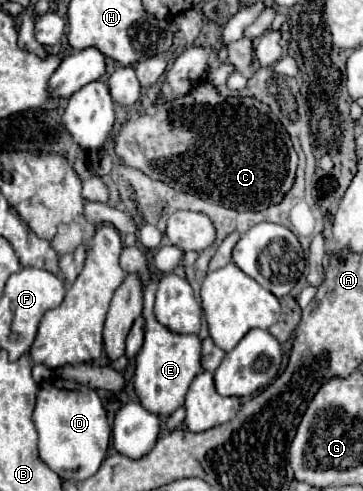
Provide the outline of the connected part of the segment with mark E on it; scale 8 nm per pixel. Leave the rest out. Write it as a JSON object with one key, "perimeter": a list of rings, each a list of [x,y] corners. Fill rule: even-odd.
{"perimeter":[[[158,275],[150,277],[150,283],[144,289],[144,321],[146,321],[146,337],[140,353],[136,355],[136,375],[134,375],[134,391],[144,409],[154,415],[172,415],[178,407],[184,405],[188,387],[192,379],[202,371],[200,365],[200,339],[198,335],[178,335],[170,333],[164,325],[160,325],[154,315],[154,289],[158,287]]]}

